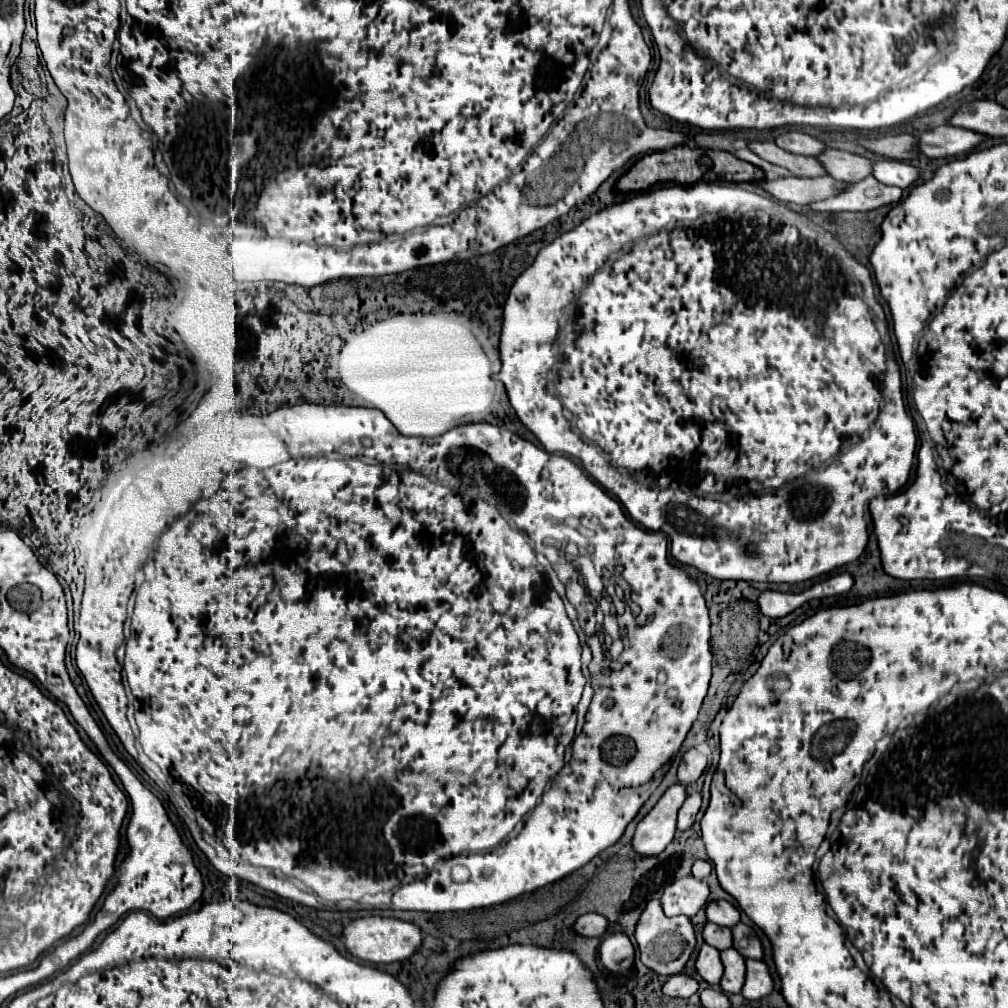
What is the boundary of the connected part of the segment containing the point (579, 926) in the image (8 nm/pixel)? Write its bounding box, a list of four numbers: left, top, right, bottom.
[574,913,608,937]

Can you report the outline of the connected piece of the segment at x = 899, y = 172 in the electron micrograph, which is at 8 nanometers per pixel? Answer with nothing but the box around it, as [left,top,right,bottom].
[872,159,920,189]

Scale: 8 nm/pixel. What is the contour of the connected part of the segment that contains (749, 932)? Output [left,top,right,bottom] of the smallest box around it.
[732,923,764,959]

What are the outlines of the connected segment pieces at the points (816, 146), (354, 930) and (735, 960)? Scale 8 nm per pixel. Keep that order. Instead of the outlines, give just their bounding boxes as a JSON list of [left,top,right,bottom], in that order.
[[776,131,826,157],[342,915,422,963],[720,949,746,993]]

